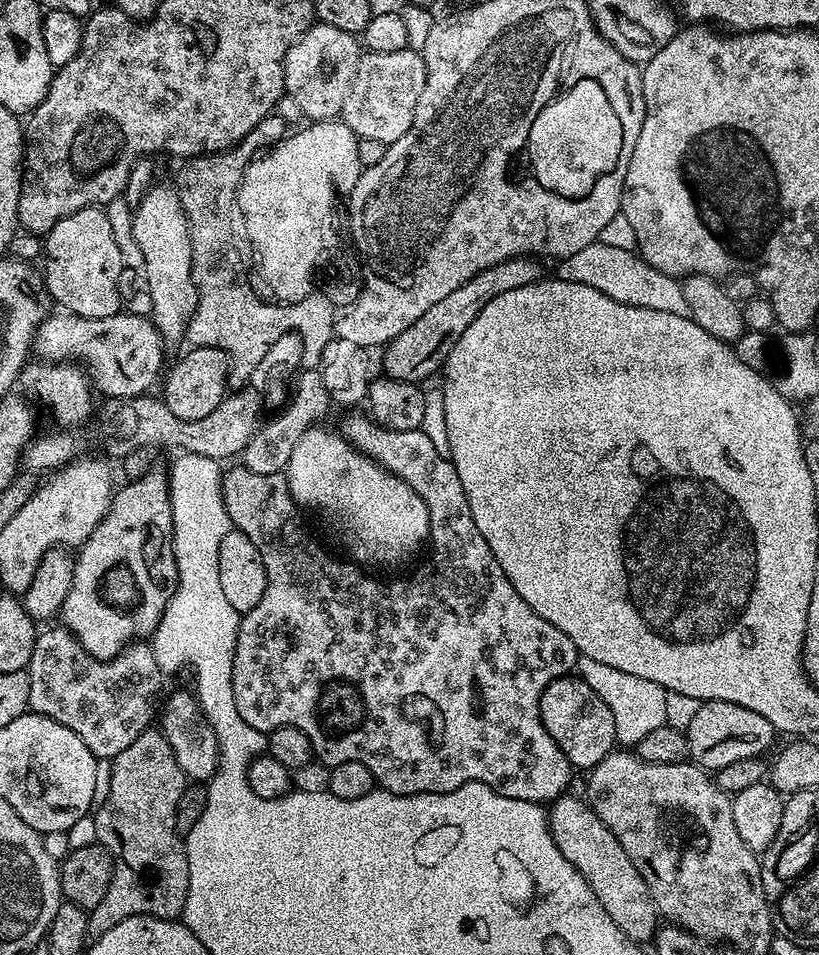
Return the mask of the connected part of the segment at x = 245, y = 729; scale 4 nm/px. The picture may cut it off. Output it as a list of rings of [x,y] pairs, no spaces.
[[[181,451],[168,472],[168,493],[172,507],[172,549],[176,559],[176,582],[168,597],[168,605],[158,622],[156,631],[150,637],[154,662],[158,662],[161,673],[176,672],[183,664],[192,664],[192,680],[196,683],[194,695],[200,703],[204,716],[208,719],[214,734],[219,740],[219,747],[256,748],[265,743],[265,733],[254,730],[242,714],[238,714],[238,706],[234,702],[234,646],[236,631],[240,625],[241,613],[230,606],[226,593],[222,590],[222,582],[218,578],[218,546],[222,546],[222,538],[233,531],[230,514],[226,514],[226,506],[222,498],[222,464],[214,458],[202,458],[202,454]]]

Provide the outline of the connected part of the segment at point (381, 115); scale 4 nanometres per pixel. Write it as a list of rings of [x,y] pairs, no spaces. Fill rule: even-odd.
[[[407,47],[390,54],[365,51],[361,55],[358,70],[354,70],[346,102],[342,102],[339,114],[339,119],[350,126],[359,139],[374,138],[374,142],[387,146],[410,130],[414,106],[418,106],[418,98],[426,82],[423,55],[419,51],[412,51],[411,47]]]

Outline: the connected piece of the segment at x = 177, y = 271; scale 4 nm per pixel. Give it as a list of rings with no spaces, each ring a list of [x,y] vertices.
[[[153,183],[140,197],[132,216],[132,240],[144,263],[144,280],[148,283],[148,300],[152,303],[152,325],[160,332],[165,345],[172,346],[185,339],[188,322],[198,306],[198,285],[192,277],[188,219],[182,210],[179,191],[168,184]]]

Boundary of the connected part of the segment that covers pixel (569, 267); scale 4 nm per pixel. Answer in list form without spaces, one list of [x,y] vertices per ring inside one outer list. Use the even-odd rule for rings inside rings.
[[[604,243],[591,244],[583,250],[578,250],[578,254],[570,254],[565,260],[559,261],[559,279],[582,282],[582,286],[594,286],[594,290],[602,290],[606,298],[614,298],[614,302],[622,302],[626,306],[661,310],[678,317],[690,316],[690,308],[682,292],[681,283],[675,277],[654,270],[654,266],[647,264],[631,247],[619,248],[616,244]]]

